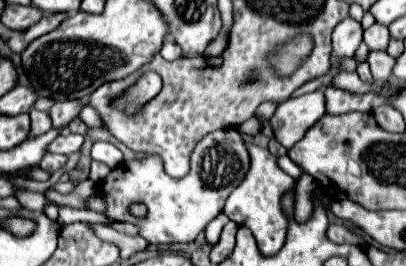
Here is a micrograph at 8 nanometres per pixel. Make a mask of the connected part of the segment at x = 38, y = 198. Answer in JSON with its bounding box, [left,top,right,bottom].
[16,191,52,211]

